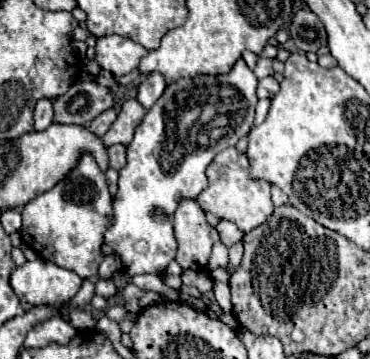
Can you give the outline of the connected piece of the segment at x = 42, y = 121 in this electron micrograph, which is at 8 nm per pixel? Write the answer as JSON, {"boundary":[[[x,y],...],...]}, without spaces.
{"boundary":[[[40,99],[36,109],[34,109],[34,131],[44,131],[46,127],[52,125],[52,101],[50,99]]]}

